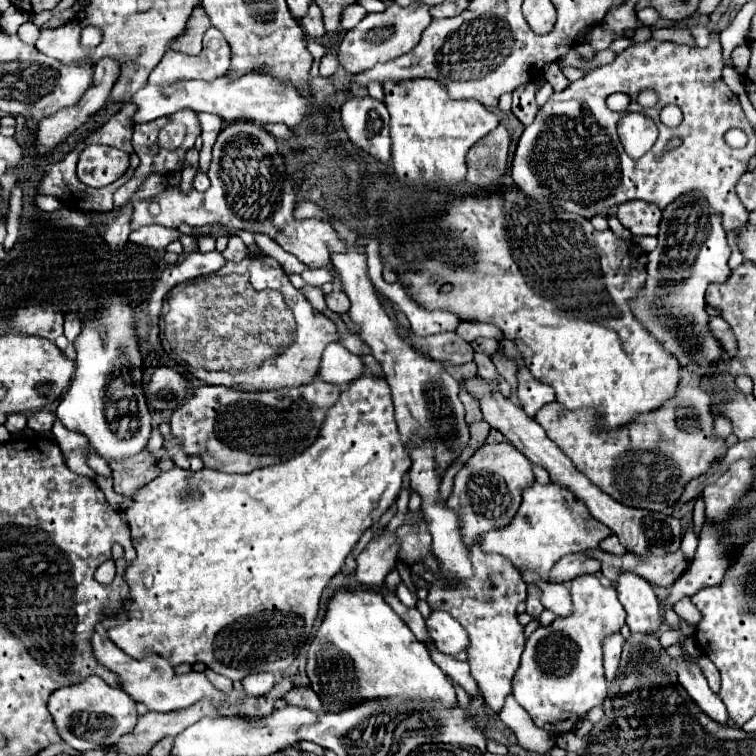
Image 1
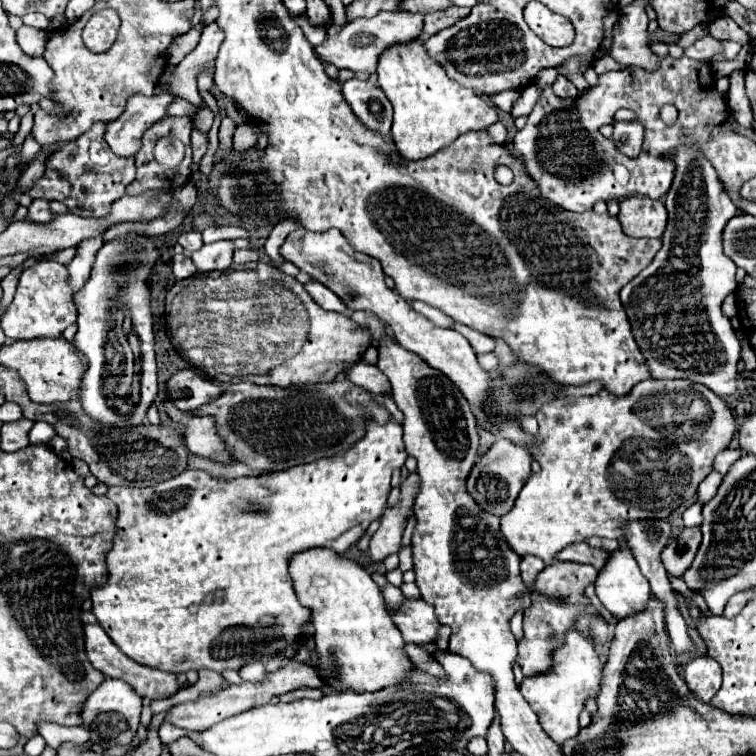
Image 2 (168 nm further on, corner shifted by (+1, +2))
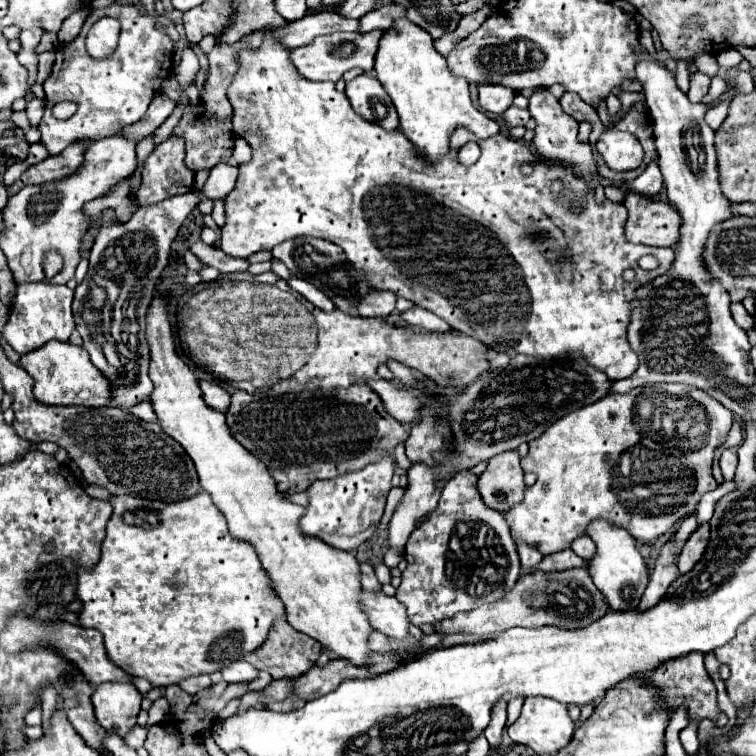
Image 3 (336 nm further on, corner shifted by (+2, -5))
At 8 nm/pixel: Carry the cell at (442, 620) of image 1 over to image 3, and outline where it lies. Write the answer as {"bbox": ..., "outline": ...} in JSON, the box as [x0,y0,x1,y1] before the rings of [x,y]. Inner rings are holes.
{"bbox":[360,592,410,642],"outline":[[[362,592],[360,602],[374,630],[400,642],[408,638],[410,634],[408,614],[404,612],[404,606],[394,596],[386,596],[384,592]]]}

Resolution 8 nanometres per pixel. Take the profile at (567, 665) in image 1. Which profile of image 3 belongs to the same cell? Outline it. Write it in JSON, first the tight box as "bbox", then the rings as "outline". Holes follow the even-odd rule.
{"bbox":[508,698,574,754],"outline":[[[526,698],[524,706],[522,706],[522,714],[520,718],[508,726],[508,736],[516,742],[516,744],[524,744],[530,746],[536,754],[556,754],[558,750],[562,750],[574,734],[574,722],[568,716],[568,706],[566,704],[558,704],[558,700],[550,700],[550,698]]]}

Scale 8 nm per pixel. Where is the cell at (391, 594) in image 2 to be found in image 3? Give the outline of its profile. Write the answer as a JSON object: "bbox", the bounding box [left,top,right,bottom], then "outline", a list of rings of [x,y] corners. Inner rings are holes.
{"bbox":[360,564,382,592],"outline":[[[360,564],[360,572],[362,572],[362,588],[366,592],[380,592],[382,590],[382,584],[378,582],[374,568],[370,564]]]}

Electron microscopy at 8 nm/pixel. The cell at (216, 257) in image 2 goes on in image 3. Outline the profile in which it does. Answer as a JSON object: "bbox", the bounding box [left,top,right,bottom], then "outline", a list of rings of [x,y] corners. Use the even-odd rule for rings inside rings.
{"bbox":[220,30,674,380],"outline":[[[266,30],[266,32],[262,34],[262,42],[260,42],[260,46],[258,46],[258,48],[244,48],[244,50],[240,50],[240,52],[238,52],[238,56],[236,56],[236,60],[238,60],[238,72],[234,74],[234,80],[232,80],[232,82],[230,82],[230,86],[228,86],[226,96],[228,96],[230,104],[232,104],[232,108],[234,108],[234,116],[232,116],[234,134],[236,134],[236,136],[242,136],[242,138],[244,138],[244,140],[252,146],[252,160],[250,160],[250,162],[246,162],[246,164],[240,164],[240,176],[238,176],[236,188],[234,188],[234,190],[226,196],[226,200],[224,200],[224,202],[226,202],[226,224],[222,226],[222,244],[220,244],[220,250],[222,250],[226,256],[246,258],[246,256],[250,256],[250,254],[254,254],[254,252],[258,252],[258,250],[272,250],[276,244],[286,242],[286,240],[292,240],[292,238],[298,238],[298,236],[326,238],[326,240],[330,240],[330,242],[338,244],[338,246],[346,252],[348,260],[354,264],[354,268],[356,268],[356,270],[362,270],[362,272],[368,272],[368,274],[370,274],[370,286],[372,286],[372,288],[376,288],[376,290],[392,290],[392,292],[396,292],[396,296],[402,296],[402,298],[406,298],[406,300],[414,302],[416,306],[420,306],[420,308],[426,308],[426,310],[434,312],[436,316],[444,318],[444,320],[446,320],[446,322],[448,322],[454,330],[458,330],[458,332],[462,332],[462,334],[468,334],[468,336],[472,336],[472,338],[476,338],[476,340],[484,342],[486,346],[494,348],[496,352],[504,352],[504,354],[508,354],[510,358],[514,358],[516,354],[526,354],[526,356],[544,358],[544,356],[562,356],[562,354],[580,352],[580,356],[582,356],[582,358],[584,358],[590,366],[594,366],[596,370],[602,370],[602,372],[604,372],[610,380],[628,378],[628,376],[632,376],[632,374],[636,372],[636,368],[638,368],[638,356],[634,354],[634,350],[630,348],[630,344],[628,344],[628,340],[626,340],[626,326],[628,326],[628,322],[630,322],[630,300],[634,298],[634,290],[636,290],[640,284],[646,284],[646,282],[654,280],[656,276],[664,274],[664,272],[670,268],[670,264],[672,264],[672,260],[674,260],[674,250],[672,250],[672,248],[638,246],[638,244],[630,244],[630,242],[626,242],[626,238],[624,238],[624,222],[626,222],[626,216],[628,216],[628,214],[626,214],[626,208],[624,208],[622,204],[614,204],[614,202],[608,202],[608,200],[606,200],[602,206],[598,206],[598,204],[596,204],[596,200],[594,200],[594,192],[590,190],[590,186],[588,186],[588,184],[582,184],[582,180],[580,180],[580,178],[576,178],[570,170],[566,170],[566,168],[562,168],[562,166],[558,166],[558,164],[542,162],[542,158],[540,158],[540,156],[534,156],[534,150],[530,150],[530,146],[520,144],[520,142],[516,142],[514,138],[504,136],[504,134],[496,134],[496,136],[490,136],[490,138],[486,138],[486,140],[480,140],[480,138],[476,138],[472,132],[468,132],[466,128],[458,128],[458,132],[454,130],[454,134],[452,134],[452,138],[450,138],[450,152],[448,152],[448,156],[446,156],[446,158],[442,158],[440,162],[424,160],[424,158],[420,158],[420,156],[418,156],[418,152],[414,150],[414,146],[410,144],[410,140],[406,140],[406,136],[404,136],[400,130],[392,130],[392,132],[388,132],[388,130],[380,128],[378,124],[370,124],[368,120],[364,120],[362,116],[358,116],[358,114],[352,110],[352,106],[350,106],[350,102],[348,102],[346,94],[338,92],[338,90],[334,88],[334,84],[332,84],[332,82],[314,82],[314,80],[306,80],[306,78],[298,76],[298,70],[294,68],[294,64],[292,64],[292,60],[290,60],[290,50],[288,50],[286,46],[282,46],[282,44],[274,38],[274,32],[272,32],[272,30]],[[466,140],[474,140],[474,142],[478,142],[478,146],[480,146],[480,150],[482,150],[482,156],[478,158],[478,162],[476,162],[474,166],[468,166],[468,168],[466,168],[466,166],[462,166],[462,164],[458,162],[458,158],[456,158],[458,148],[460,148],[460,146],[464,146],[464,144],[466,144]],[[530,156],[534,156],[534,158],[530,160],[530,164],[532,164],[534,172],[526,176],[526,174],[522,174],[522,164],[524,164],[524,162],[528,162],[528,158],[530,158]],[[556,178],[564,180],[564,182],[566,182],[570,188],[574,188],[576,192],[588,194],[588,196],[586,196],[586,210],[582,210],[582,212],[574,212],[572,208],[568,208],[566,204],[558,202],[558,200],[552,196],[552,192],[550,192],[550,182],[552,182],[552,180],[556,180]],[[644,254],[654,256],[654,258],[658,260],[658,268],[654,268],[654,270],[642,270],[642,268],[638,266],[638,258],[642,258]],[[628,268],[632,268],[632,270],[636,272],[636,280],[634,280],[634,282],[624,282],[624,278],[622,278],[622,272],[624,272],[624,270],[628,270]]]}

